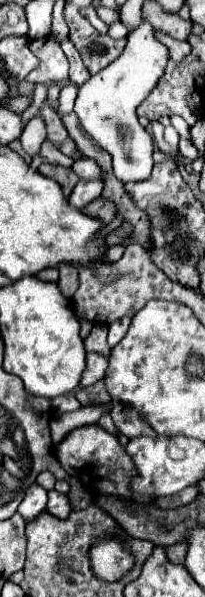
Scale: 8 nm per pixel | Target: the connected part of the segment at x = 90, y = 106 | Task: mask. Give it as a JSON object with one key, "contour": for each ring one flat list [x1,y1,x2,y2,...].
{"contour":[[143,21,128,33,128,43,124,47,122,57,110,63,100,73,92,75,80,89,76,97,76,115,84,127,84,131,112,155,114,175,122,183,144,181,150,177,154,167,154,139,152,135,138,123,136,109,150,95,158,79,162,77,168,63,168,49,154,37,154,27]]}

